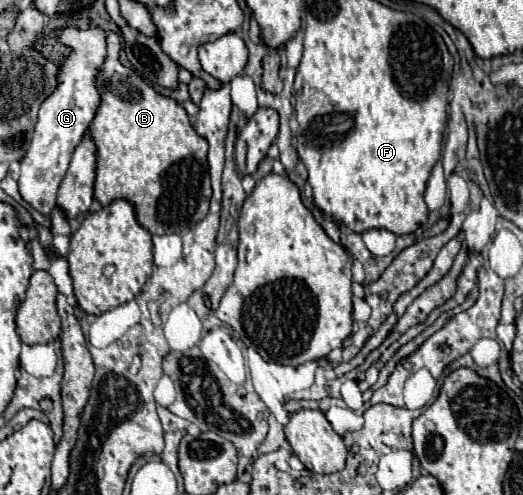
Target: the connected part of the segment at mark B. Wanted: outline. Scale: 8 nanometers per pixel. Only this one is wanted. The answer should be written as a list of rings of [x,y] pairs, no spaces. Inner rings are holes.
[[[109,34],[109,54],[97,72],[97,88],[101,94],[99,108],[87,134],[97,146],[95,168],[95,200],[109,206],[113,200],[127,200],[135,208],[137,222],[151,234],[179,234],[187,226],[205,218],[209,210],[209,172],[207,172],[207,144],[193,130],[185,110],[173,100],[157,94],[133,70],[119,62],[119,36]]]

